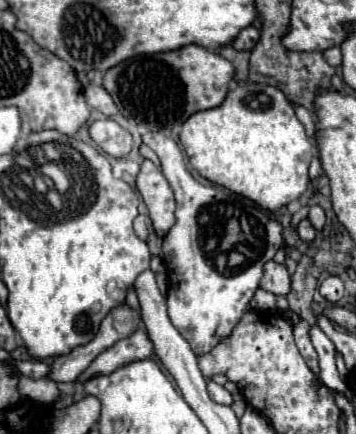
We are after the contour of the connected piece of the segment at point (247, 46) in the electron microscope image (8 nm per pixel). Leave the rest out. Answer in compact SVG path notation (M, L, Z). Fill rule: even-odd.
M248 26L248 28L240 30L240 34L234 38L232 46L234 46L236 50L252 50L254 44L258 42L258 38L260 38L260 32L258 32L254 26Z

